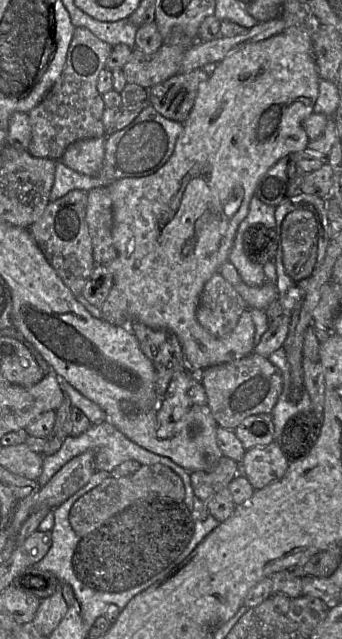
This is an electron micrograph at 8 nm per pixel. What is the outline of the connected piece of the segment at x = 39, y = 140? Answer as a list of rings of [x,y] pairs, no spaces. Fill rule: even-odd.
[[[75,28],[62,74],[43,100],[28,113],[32,137],[27,151],[32,156],[60,161],[66,148],[73,142],[106,137],[101,120],[105,105],[96,85],[112,48],[87,28]]]

